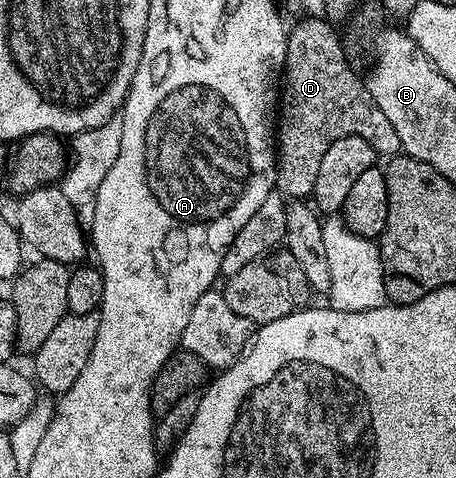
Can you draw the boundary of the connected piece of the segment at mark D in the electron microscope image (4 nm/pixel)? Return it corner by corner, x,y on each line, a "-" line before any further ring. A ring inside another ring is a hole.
319,18
302,20
288,32
284,87
280,92
280,127
276,132
276,188
286,198
306,198
313,193
320,158
324,158
328,146
332,146
336,138
364,138
364,142
368,142
368,146
372,146
378,154
394,154
400,149
396,129
392,122
388,122
384,110
380,110
380,106
376,106
370,97
363,77
350,67
346,52
342,49
342,37
337,31
334,33
334,28
331,21

